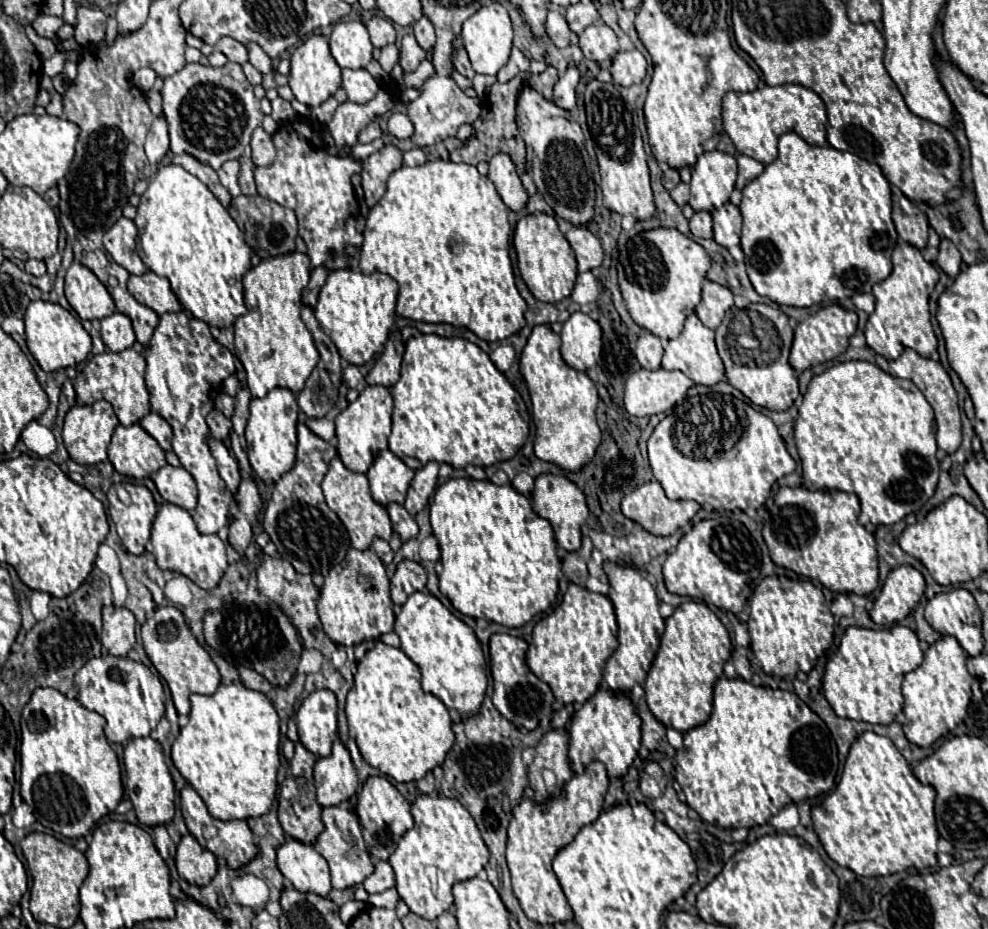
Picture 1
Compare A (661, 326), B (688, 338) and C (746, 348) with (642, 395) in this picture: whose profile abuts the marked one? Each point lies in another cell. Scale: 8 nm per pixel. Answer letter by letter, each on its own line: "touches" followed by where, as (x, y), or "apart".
A: apart
B: touches (681, 372)
C: apart

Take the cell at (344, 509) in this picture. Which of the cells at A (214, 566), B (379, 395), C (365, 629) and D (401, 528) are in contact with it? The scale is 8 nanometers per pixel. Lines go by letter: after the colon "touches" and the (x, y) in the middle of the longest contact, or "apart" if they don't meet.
A: apart
B: touches (349, 468)
C: touches (360, 549)
D: touches (389, 518)

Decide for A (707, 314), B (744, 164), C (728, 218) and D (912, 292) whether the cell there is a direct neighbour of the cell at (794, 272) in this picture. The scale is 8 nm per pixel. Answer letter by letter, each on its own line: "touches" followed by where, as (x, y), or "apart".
A: apart
B: touches (754, 178)
C: touches (742, 225)
D: touches (891, 266)

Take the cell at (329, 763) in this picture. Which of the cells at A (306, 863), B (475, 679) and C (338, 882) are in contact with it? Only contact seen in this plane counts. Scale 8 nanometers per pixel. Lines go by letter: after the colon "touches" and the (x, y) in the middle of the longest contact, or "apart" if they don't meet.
A: apart
B: apart
C: touches (333, 805)

